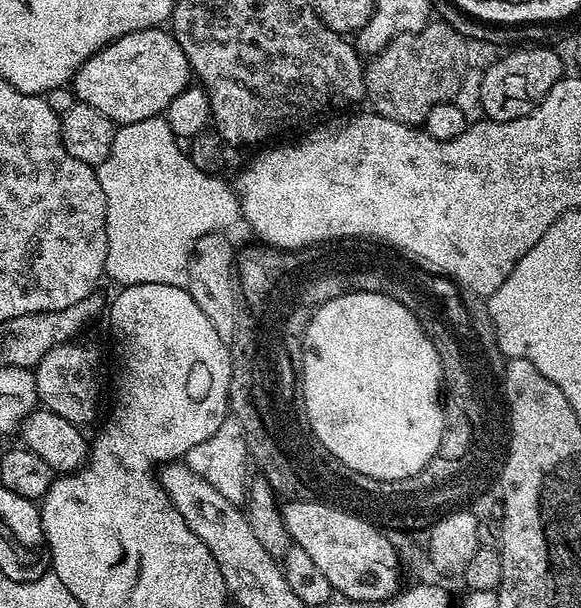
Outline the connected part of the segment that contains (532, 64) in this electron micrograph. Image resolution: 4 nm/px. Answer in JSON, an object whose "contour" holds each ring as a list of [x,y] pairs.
{"contour":[[[529,46],[526,50],[513,50],[510,54],[503,55],[498,62],[491,63],[489,67],[485,66],[483,71],[482,112],[490,122],[519,120],[519,116],[527,116],[536,106],[540,106],[547,92],[551,92],[551,88],[563,76],[560,56],[545,46]]]}

